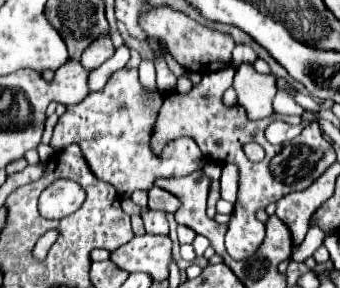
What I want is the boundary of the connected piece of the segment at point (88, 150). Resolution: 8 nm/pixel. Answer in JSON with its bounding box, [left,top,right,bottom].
[49,67,207,197]

